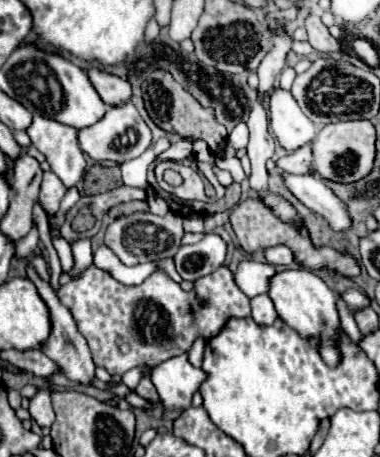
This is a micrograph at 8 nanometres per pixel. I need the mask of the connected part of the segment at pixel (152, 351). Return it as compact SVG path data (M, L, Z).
M91 266L81 278L61 286L57 296L71 310L79 332L91 348L93 362L109 374L125 374L143 364L153 368L167 358L187 352L199 334L207 340L213 338L231 316L243 318L251 314L249 298L237 288L233 274L225 266L199 278L191 292L181 290L163 270L155 270L139 286L125 286Z

